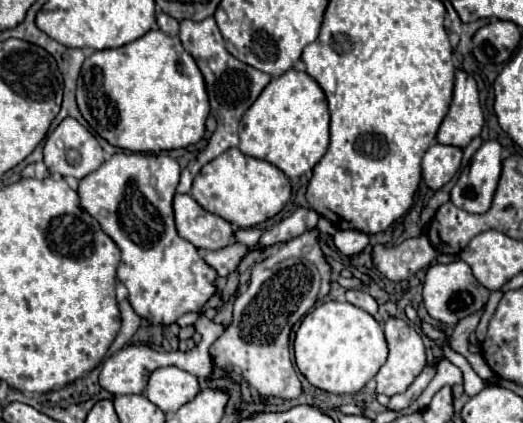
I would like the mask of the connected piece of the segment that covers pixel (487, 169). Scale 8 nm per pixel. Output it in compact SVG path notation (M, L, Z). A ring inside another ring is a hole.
M497 140L485 141L453 185L449 193L451 203L469 213L485 213L493 201L499 175L501 145Z

